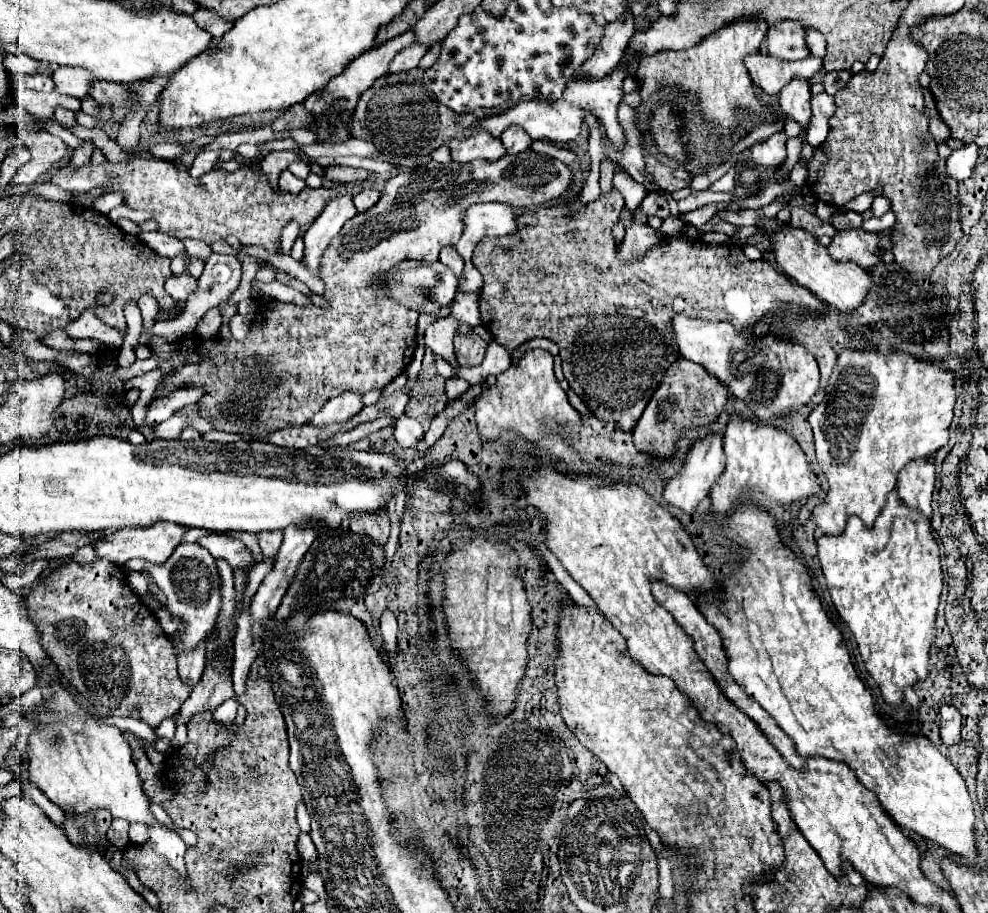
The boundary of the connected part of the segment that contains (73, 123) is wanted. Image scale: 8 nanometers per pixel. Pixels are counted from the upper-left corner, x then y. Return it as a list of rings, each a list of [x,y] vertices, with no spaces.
[[[55,109],[55,121],[61,123],[65,129],[71,129],[71,127],[77,127],[77,119],[75,119],[75,113],[69,111],[69,109]]]

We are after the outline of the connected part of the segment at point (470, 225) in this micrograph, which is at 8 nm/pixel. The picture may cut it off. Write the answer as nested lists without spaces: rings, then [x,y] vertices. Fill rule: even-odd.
[[[477,203],[465,211],[465,231],[455,245],[457,253],[465,263],[471,263],[471,253],[475,245],[489,235],[503,237],[517,233],[519,229],[519,211],[511,205],[499,203]]]

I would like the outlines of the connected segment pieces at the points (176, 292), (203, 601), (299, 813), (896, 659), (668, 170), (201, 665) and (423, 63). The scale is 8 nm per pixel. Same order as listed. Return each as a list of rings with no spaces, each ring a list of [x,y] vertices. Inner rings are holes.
[[[179,275],[179,277],[169,277],[165,281],[165,291],[177,301],[185,303],[187,297],[197,289],[197,279],[193,275]]]
[[[197,543],[179,545],[169,557],[169,561],[165,561],[163,565],[151,565],[143,559],[131,559],[125,563],[125,567],[127,571],[149,571],[157,587],[163,591],[167,599],[167,611],[173,615],[173,619],[181,623],[175,635],[167,635],[175,649],[175,655],[195,649],[201,641],[205,641],[207,633],[217,621],[217,613],[221,607],[221,577],[217,577],[217,561],[203,547],[199,547]]]
[[[300,802],[296,808],[296,819],[301,831],[305,833],[310,833],[310,822],[311,817],[306,809],[306,806],[303,802]]]
[[[889,493],[887,503],[877,517],[873,529],[867,529],[859,517],[849,517],[841,535],[817,537],[821,569],[833,599],[833,605],[847,627],[853,631],[861,659],[881,689],[883,699],[889,705],[903,703],[903,689],[927,679],[929,651],[937,637],[935,619],[939,607],[939,595],[943,589],[943,571],[939,563],[939,547],[931,537],[929,519],[913,509],[905,509],[897,493]]]
[[[643,149],[643,157],[645,157],[647,173],[653,177],[653,183],[657,183],[661,189],[683,189],[693,179],[693,175],[689,175],[687,179],[677,179],[675,177],[675,167],[659,163],[653,155],[649,155],[647,149]]]
[[[201,643],[195,651],[189,651],[177,659],[179,677],[183,683],[187,683],[191,689],[201,681],[201,673],[205,669],[205,643]]]
[[[436,43],[426,55],[421,59],[419,63],[419,68],[427,70],[431,67],[439,58],[439,53],[441,52],[441,43]]]

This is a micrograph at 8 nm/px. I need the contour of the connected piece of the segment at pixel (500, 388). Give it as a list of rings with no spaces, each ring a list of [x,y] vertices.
[[[531,349],[521,357],[517,367],[509,367],[505,373],[497,375],[497,383],[489,389],[483,389],[483,395],[475,401],[477,427],[485,441],[497,441],[505,429],[511,429],[513,433],[521,435],[533,449],[541,447],[555,459],[579,467],[583,463],[581,453],[567,437],[563,437],[563,431],[553,429],[553,425],[563,427],[565,423],[581,423],[581,415],[569,405],[565,391],[555,379],[553,361],[555,359],[549,351]]]

